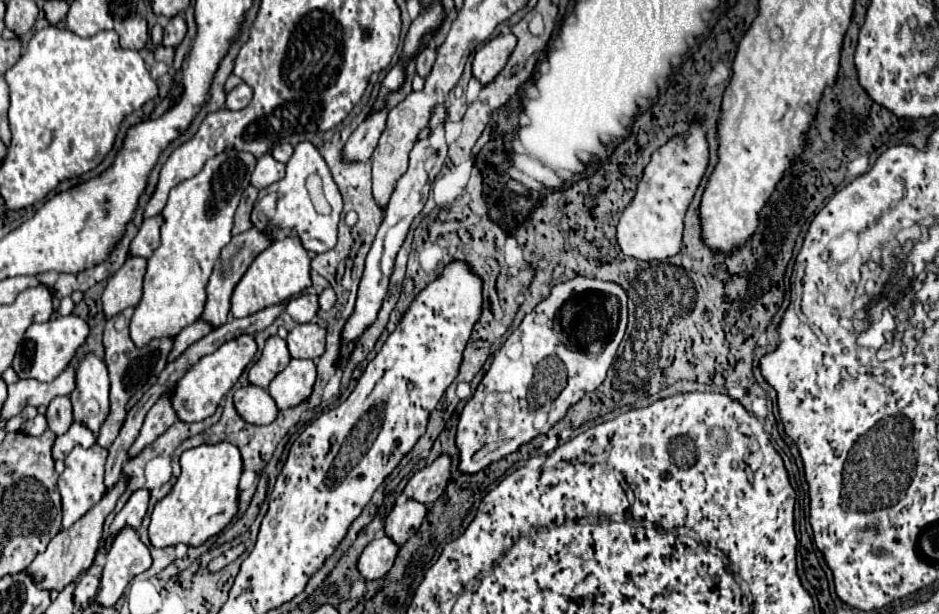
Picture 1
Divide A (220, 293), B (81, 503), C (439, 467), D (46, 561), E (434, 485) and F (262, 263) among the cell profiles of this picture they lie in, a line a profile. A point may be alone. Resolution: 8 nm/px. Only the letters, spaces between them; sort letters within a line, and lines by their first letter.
A
B
C E
D
F

